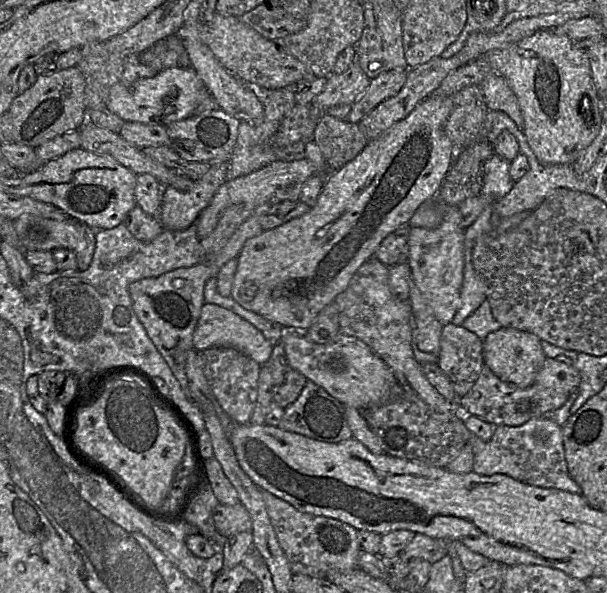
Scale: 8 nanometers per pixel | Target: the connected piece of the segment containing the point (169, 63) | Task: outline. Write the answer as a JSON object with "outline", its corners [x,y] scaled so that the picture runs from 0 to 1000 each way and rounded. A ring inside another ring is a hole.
{"outline":[[[293,57],[259,69],[226,96],[232,108],[260,121],[282,113],[315,113],[311,93]]]}

